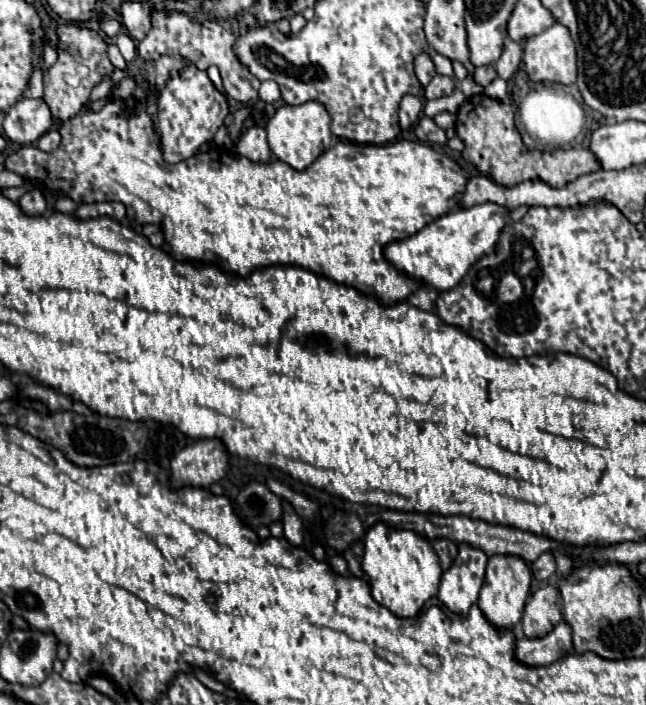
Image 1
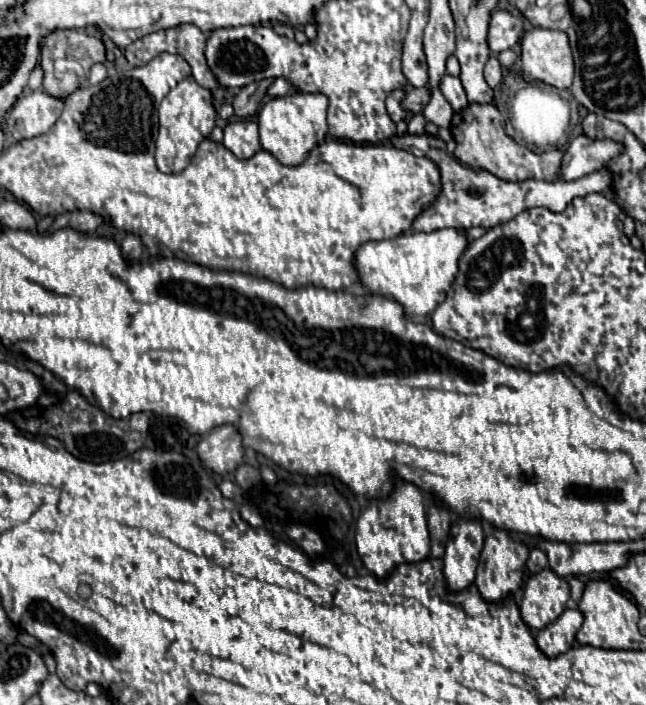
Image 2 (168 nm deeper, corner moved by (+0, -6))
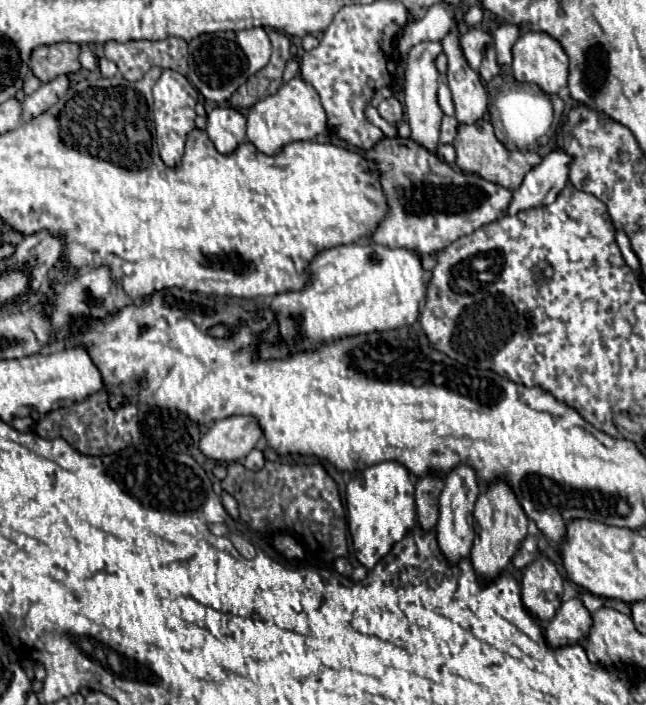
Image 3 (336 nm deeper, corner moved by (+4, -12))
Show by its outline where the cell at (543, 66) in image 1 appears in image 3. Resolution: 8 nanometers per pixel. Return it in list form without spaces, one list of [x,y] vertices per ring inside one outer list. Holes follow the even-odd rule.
[[[525,32],[513,44],[512,73],[519,82],[533,82],[547,94],[557,94],[563,86],[567,86],[567,68],[569,58],[563,46],[545,32]]]

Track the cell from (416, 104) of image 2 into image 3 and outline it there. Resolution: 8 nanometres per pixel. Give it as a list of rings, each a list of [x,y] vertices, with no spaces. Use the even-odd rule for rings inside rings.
[[[391,96],[387,100],[383,100],[379,106],[377,106],[377,112],[383,120],[387,120],[389,124],[395,124],[399,126],[403,122],[403,104],[399,102],[399,98]]]

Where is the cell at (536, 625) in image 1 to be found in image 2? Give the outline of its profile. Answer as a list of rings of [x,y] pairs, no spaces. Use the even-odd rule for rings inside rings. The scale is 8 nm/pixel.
[[[549,568],[531,576],[523,588],[523,600],[519,604],[523,622],[533,630],[543,630],[555,622],[569,602],[569,584]]]

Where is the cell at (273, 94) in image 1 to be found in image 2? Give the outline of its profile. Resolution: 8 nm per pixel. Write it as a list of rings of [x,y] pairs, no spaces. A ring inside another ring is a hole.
[[[277,78],[277,80],[269,86],[267,96],[271,96],[271,98],[281,98],[281,96],[287,96],[289,92],[291,92],[289,82],[287,82],[287,80],[283,80],[283,78]]]

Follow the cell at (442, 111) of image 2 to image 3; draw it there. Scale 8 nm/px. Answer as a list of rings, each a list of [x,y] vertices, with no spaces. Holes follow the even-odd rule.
[[[421,42],[413,46],[405,58],[405,70],[403,70],[403,106],[405,106],[405,118],[411,128],[411,140],[415,140],[419,146],[427,148],[429,152],[437,152],[439,146],[439,128],[443,112],[437,104],[437,80],[439,72],[435,68],[435,56],[441,52],[441,42]]]

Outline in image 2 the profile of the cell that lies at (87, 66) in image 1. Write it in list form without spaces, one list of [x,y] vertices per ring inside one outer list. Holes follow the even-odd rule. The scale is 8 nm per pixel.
[[[55,30],[55,32],[51,32],[41,44],[41,68],[45,70],[43,90],[55,98],[61,98],[61,100],[67,98],[69,94],[73,94],[77,88],[81,88],[87,82],[87,76],[89,76],[89,70],[93,64],[105,64],[105,46],[103,46],[101,38],[89,36],[83,30]]]

